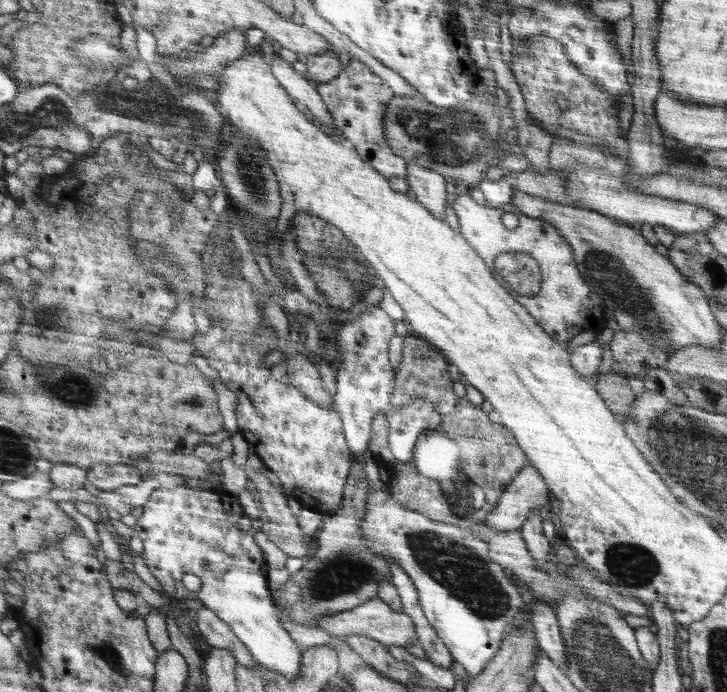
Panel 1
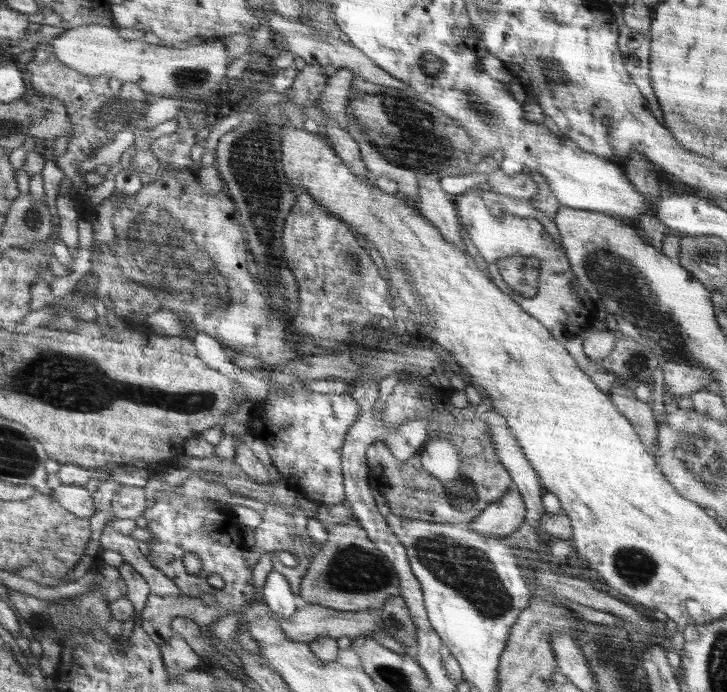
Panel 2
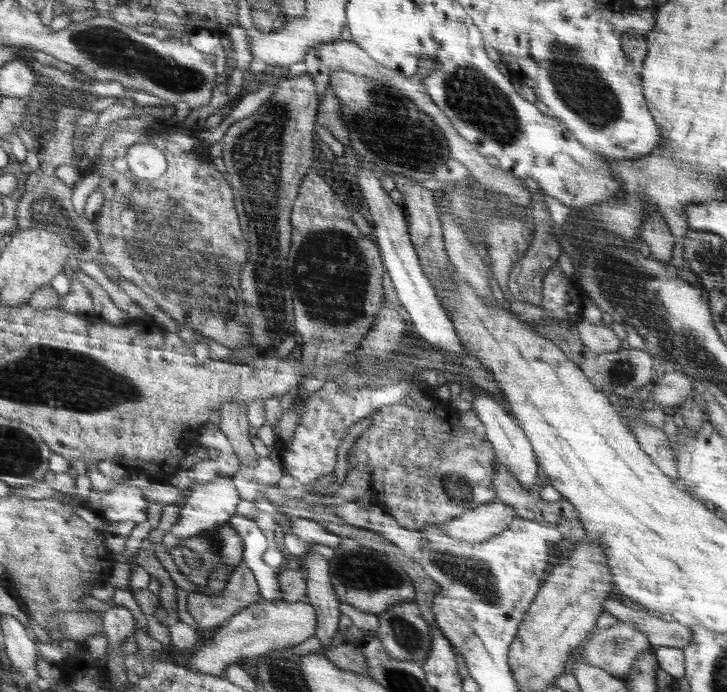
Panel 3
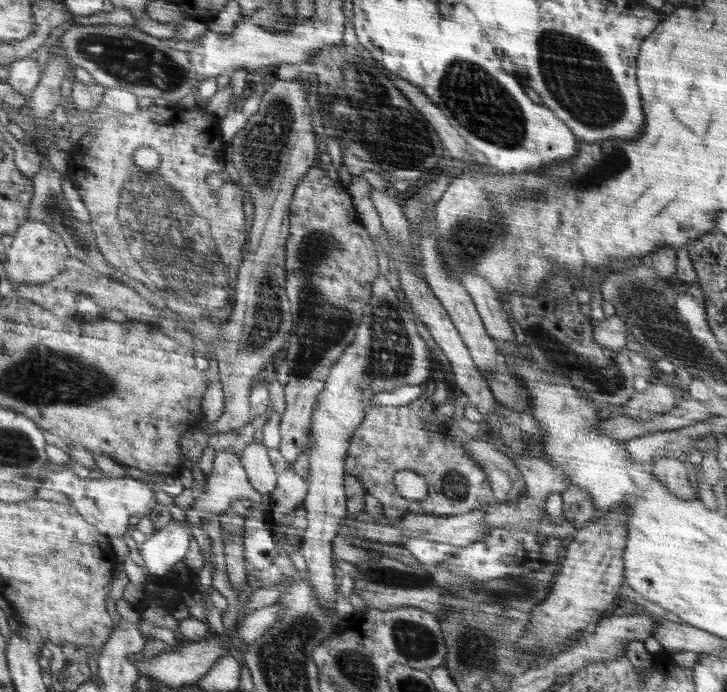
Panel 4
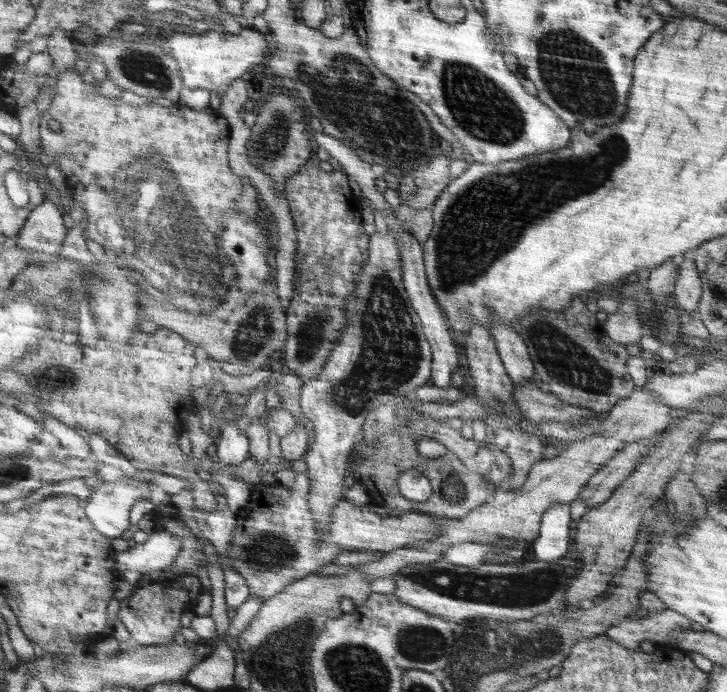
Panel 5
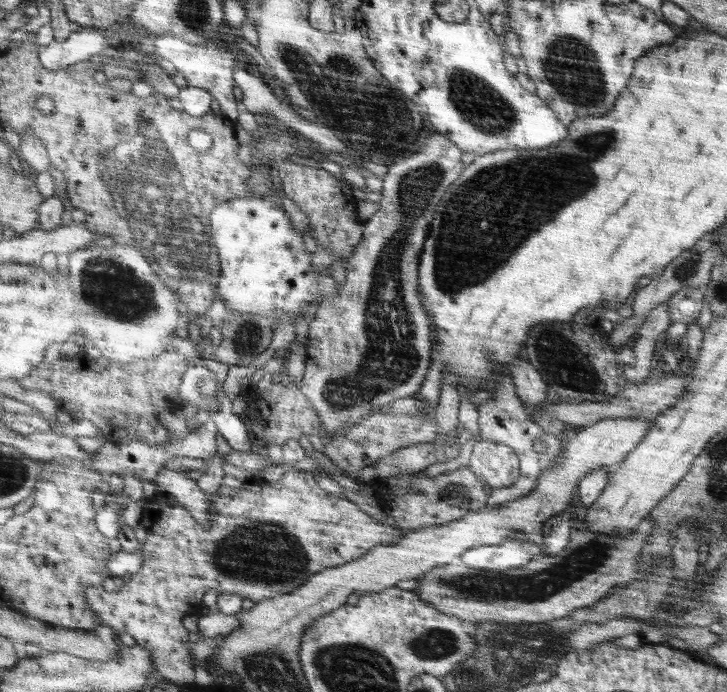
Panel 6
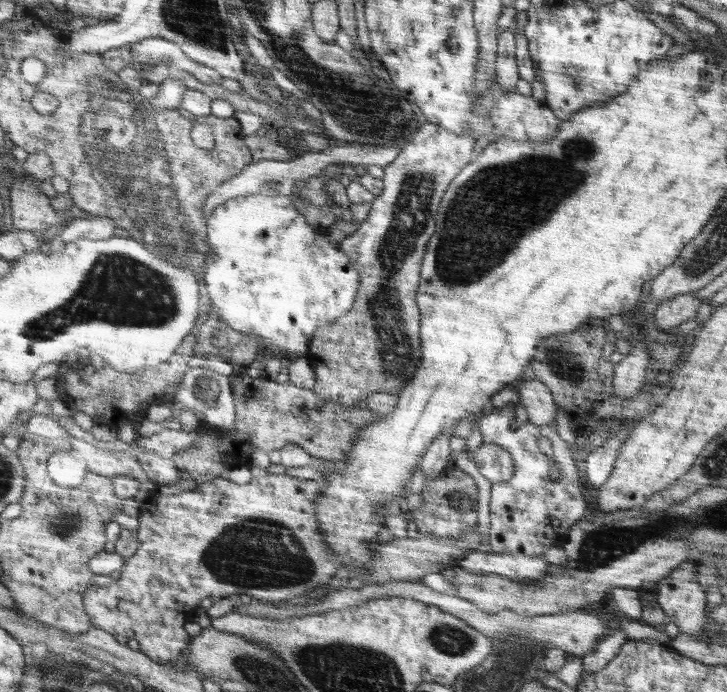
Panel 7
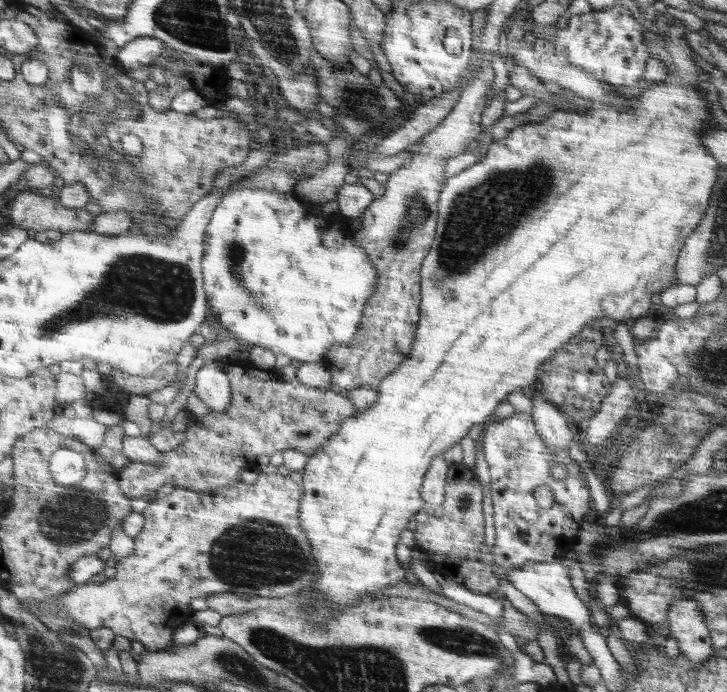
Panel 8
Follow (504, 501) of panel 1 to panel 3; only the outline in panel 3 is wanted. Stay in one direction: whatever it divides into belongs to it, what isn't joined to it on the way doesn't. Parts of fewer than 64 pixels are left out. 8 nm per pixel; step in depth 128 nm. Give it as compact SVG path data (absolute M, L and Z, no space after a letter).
M494 500L467 510L450 522L442 522L438 526L454 540L474 544L492 539L506 530L516 517L512 505Z

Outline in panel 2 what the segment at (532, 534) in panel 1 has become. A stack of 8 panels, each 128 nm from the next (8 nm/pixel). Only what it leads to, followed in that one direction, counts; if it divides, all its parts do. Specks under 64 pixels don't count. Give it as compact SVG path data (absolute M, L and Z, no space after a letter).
M493 406L484 415L486 415L486 420L489 420L491 437L498 456L513 477L513 487L519 490L525 501L528 514L524 521L530 526L539 528L543 512L545 512L542 502L543 484L531 463L527 461L522 449L517 445L516 437L509 429L505 417L498 415Z

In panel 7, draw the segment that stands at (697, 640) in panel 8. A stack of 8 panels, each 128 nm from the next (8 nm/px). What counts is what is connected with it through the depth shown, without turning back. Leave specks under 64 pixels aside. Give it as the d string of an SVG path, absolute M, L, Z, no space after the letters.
M697 561L680 563L674 571L657 583L658 605L667 617L668 622L674 622L679 632L696 640L708 640L710 630L707 627L707 598L704 590L696 580Z

